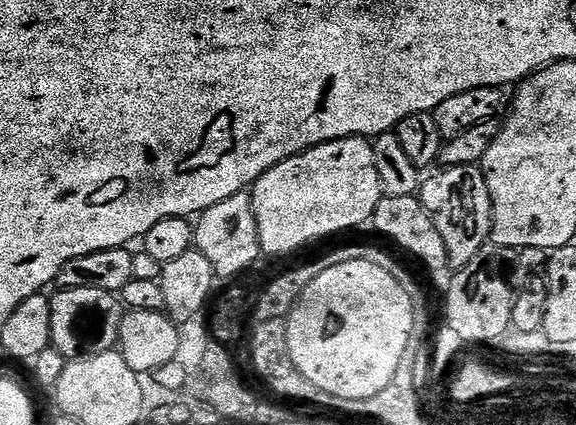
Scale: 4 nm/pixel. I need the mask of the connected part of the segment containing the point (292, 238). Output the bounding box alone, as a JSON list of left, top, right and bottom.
[250,138,384,255]

